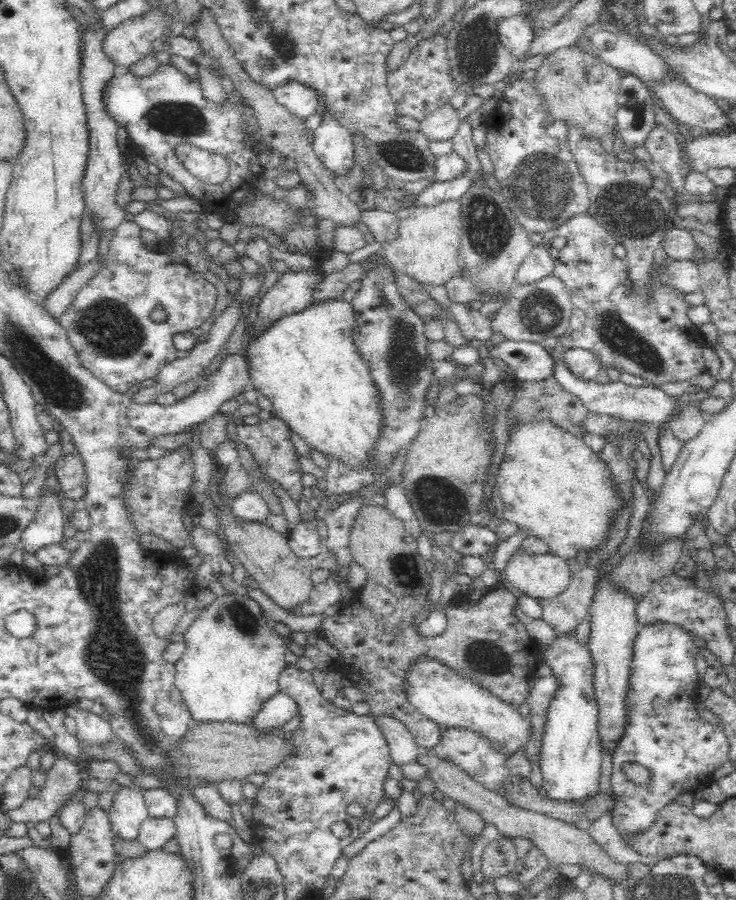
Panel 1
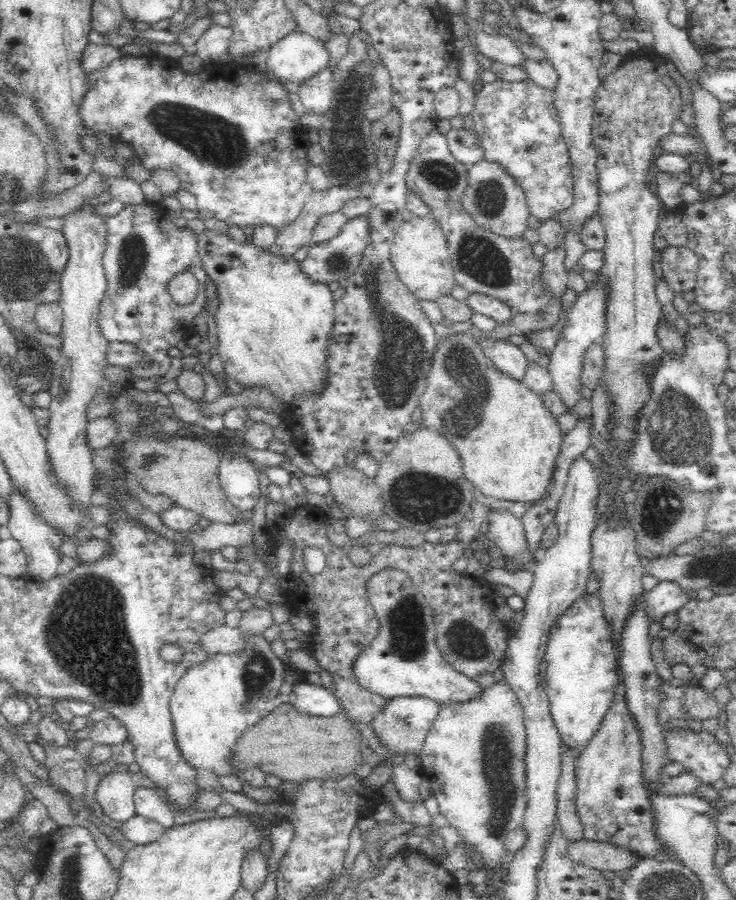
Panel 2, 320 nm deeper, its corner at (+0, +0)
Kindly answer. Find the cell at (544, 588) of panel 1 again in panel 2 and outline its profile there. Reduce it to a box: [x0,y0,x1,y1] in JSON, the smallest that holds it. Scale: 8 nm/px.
[487,510,537,570]

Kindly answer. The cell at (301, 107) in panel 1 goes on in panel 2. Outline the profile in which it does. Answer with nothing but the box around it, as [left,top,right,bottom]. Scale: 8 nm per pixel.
[268,32,330,88]

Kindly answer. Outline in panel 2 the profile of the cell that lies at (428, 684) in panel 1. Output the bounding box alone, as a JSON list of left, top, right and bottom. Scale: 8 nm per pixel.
[354,568,484,706]

